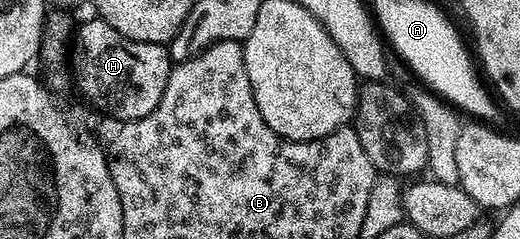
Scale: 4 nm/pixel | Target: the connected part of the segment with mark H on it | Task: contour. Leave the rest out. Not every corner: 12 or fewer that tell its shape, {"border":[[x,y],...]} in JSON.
{"border":[[97,17],[72,35],[72,83],[117,121],[148,117],[172,66],[163,44]]}

